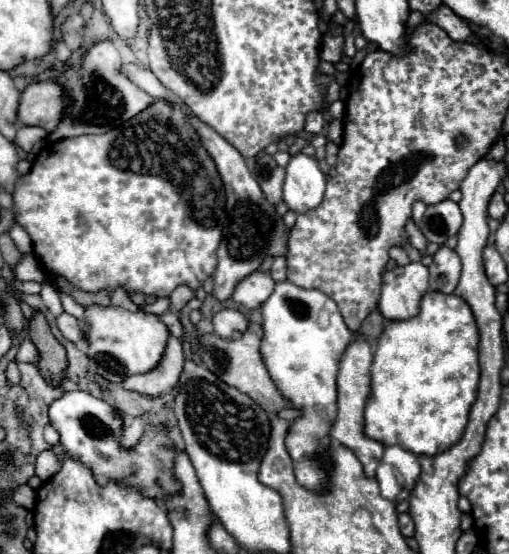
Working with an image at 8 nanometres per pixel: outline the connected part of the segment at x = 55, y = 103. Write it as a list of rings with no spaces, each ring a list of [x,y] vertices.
[[[32,82],[20,96],[18,122],[26,126],[40,126],[46,132],[52,132],[58,126],[58,120],[62,120],[64,108],[70,104],[72,100],[62,92],[60,84]]]

